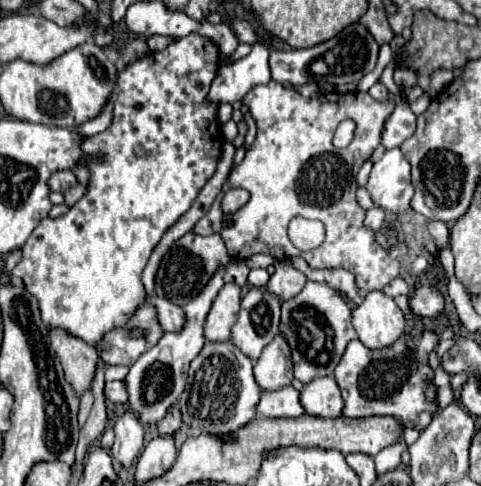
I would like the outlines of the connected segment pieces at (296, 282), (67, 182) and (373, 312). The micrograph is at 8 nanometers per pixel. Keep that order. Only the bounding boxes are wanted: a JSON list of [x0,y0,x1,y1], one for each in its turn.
[[267,261,307,299],[47,171,77,191],[351,291,405,349]]

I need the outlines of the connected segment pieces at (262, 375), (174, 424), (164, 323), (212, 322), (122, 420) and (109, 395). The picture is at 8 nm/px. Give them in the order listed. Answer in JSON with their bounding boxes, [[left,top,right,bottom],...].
[[253,335,293,391],[157,403,181,435],[145,295,181,331],[205,283,241,341],[111,411,145,467],[105,381,127,403]]

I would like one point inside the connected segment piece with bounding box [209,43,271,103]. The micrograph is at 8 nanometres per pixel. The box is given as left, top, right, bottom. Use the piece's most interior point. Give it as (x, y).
(232, 83)

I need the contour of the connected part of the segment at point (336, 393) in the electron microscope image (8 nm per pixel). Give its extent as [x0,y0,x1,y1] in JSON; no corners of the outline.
[299,377,343,417]

